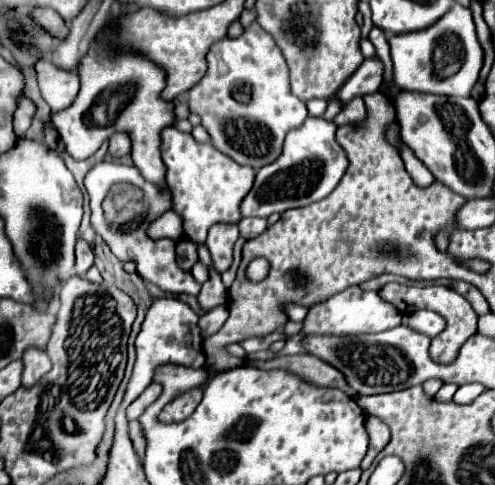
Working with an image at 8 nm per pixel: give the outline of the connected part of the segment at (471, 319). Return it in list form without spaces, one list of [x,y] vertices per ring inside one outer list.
[[[388,283],[380,291],[380,295],[388,303],[392,303],[392,305],[400,305],[400,301],[404,301],[408,305],[408,309],[412,309],[412,311],[416,311],[416,309],[430,309],[430,311],[440,313],[446,319],[446,329],[438,337],[432,338],[429,349],[430,357],[434,361],[438,361],[438,363],[453,361],[457,357],[461,346],[477,332],[478,316],[474,309],[466,303],[466,299],[462,295],[454,293],[452,289],[446,289],[446,287],[404,287],[400,283]]]

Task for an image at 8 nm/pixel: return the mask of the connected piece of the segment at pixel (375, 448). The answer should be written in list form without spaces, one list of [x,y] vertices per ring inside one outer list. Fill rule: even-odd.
[[[366,417],[366,429],[370,438],[370,443],[366,456],[362,460],[362,469],[368,469],[370,463],[374,461],[378,453],[390,443],[390,429],[378,417]]]

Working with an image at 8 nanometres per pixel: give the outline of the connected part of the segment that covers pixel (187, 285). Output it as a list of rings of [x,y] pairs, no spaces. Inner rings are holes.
[[[100,161],[86,175],[84,187],[90,195],[92,229],[98,235],[102,235],[102,239],[106,241],[110,251],[120,261],[134,261],[138,275],[142,279],[158,285],[162,291],[176,293],[176,295],[180,295],[180,293],[198,295],[200,293],[202,285],[196,283],[196,279],[192,277],[190,271],[180,269],[176,263],[176,241],[172,241],[172,239],[154,241],[146,233],[148,225],[144,225],[144,223],[154,221],[156,217],[160,217],[172,209],[168,185],[160,187],[160,185],[146,181],[134,165],[122,165],[116,161]],[[138,221],[142,221],[142,225],[128,225],[128,223],[138,223]]]

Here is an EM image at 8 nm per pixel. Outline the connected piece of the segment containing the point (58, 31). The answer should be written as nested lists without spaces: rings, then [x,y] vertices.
[[[30,7],[28,13],[34,17],[34,21],[38,21],[38,25],[42,25],[42,29],[50,29],[50,33],[54,33],[54,39],[58,39],[58,41],[66,39],[68,25],[64,23],[64,19],[54,9]]]

